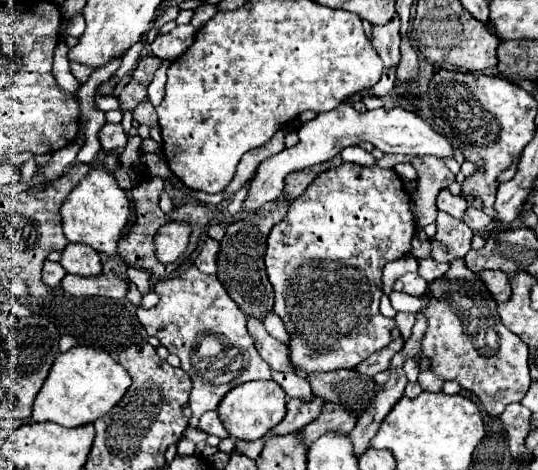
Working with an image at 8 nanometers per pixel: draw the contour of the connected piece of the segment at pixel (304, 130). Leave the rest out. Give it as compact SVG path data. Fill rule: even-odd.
M344 102L344 104L340 104L340 108L334 108L332 112L322 112L322 114L318 114L314 120L304 122L304 124L300 126L298 134L300 134L298 146L294 146L294 148L284 148L280 154L276 154L276 156L272 156L272 158L264 160L264 162L258 166L256 176L254 176L254 180L252 180L252 186L250 186L250 192L248 192L248 198L246 198L246 202L244 202L244 208L246 208L246 210L258 210L258 208L264 206L266 202L276 200L276 198L282 194L284 178L286 178L290 172L296 172L296 170L300 170L300 168L310 168L310 166L314 166L314 164L332 160L336 154L342 152L342 148L354 146L354 144L358 144L358 142L362 142L362 140L374 144L374 146L376 146L378 150L382 150L382 152L412 154L412 156L426 156L426 154L430 154L430 156L436 156L436 158L452 158L452 156L454 156L454 146L452 146L452 142L450 142L446 136L438 134L438 132L436 132L426 120L422 120L418 114L408 112L408 110L402 110L402 108L378 108L378 110L366 110L366 112L362 114L362 112L356 112L356 110L352 108L352 104Z

